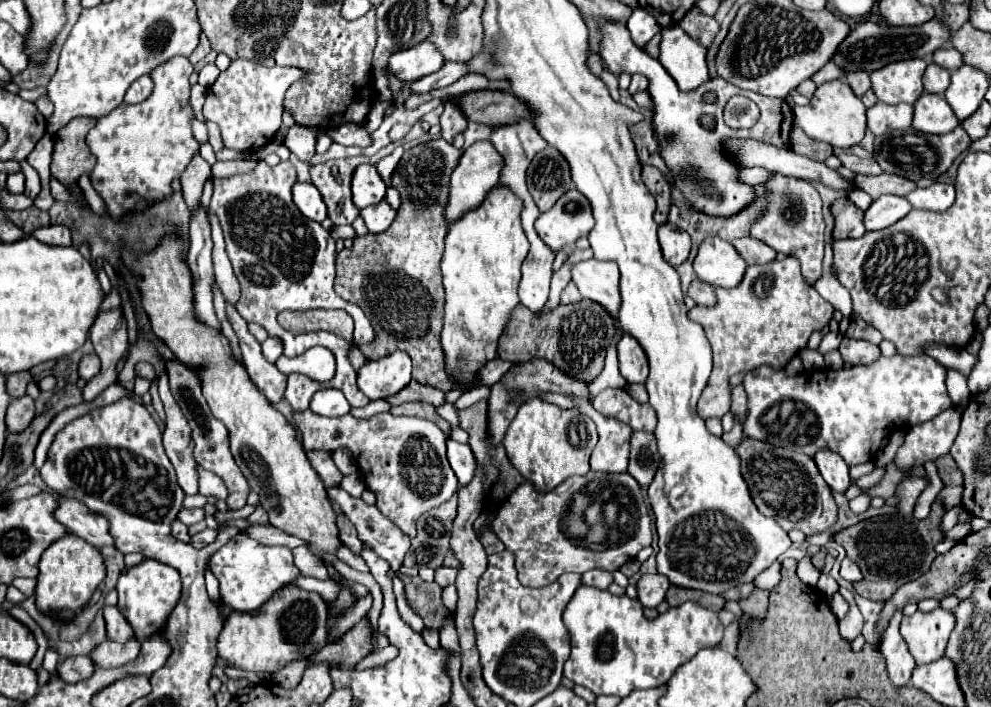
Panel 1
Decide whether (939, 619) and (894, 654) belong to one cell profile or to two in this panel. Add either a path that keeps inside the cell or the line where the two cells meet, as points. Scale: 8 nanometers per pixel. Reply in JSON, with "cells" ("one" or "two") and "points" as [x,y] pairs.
{"cells":"two","points":[[904,617],[900,624],[900,632],[916,661],[916,666]]}

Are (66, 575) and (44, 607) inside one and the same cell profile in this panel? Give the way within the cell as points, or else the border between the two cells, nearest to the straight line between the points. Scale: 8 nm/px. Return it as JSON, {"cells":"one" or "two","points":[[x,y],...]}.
{"cells":"one","points":[[50,598]]}

